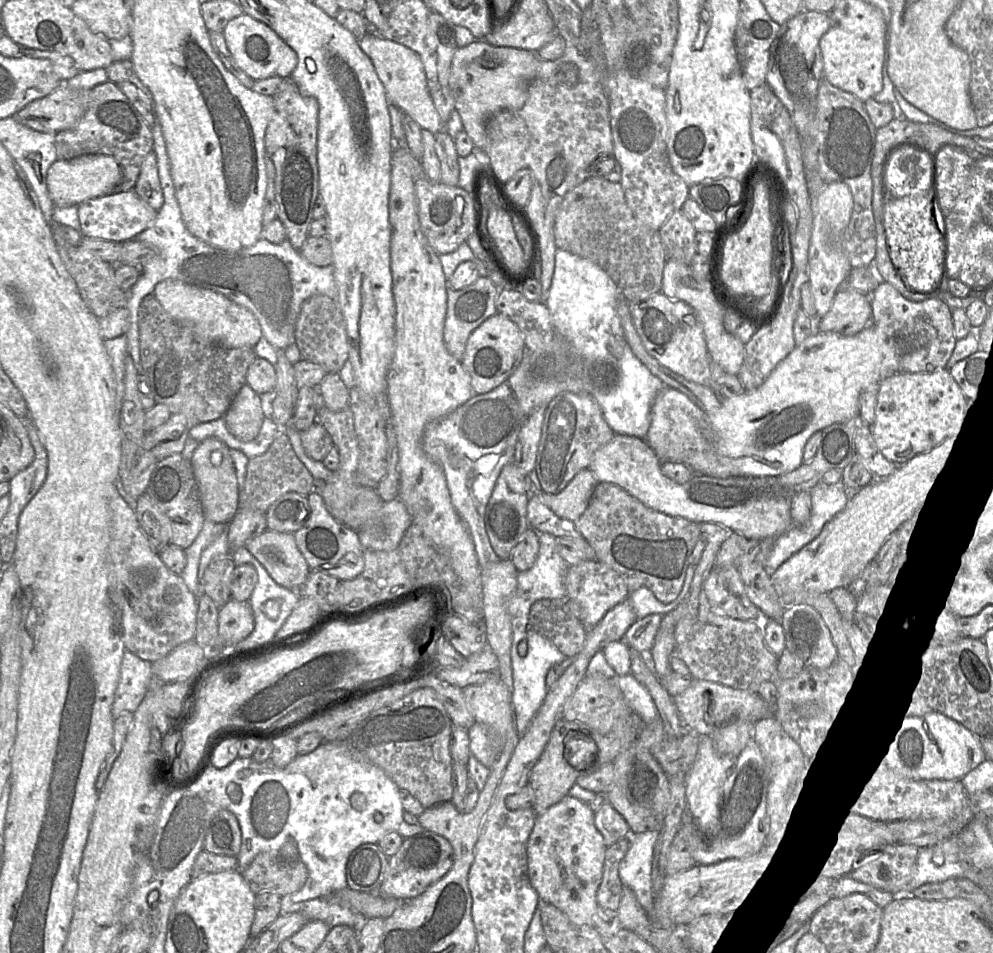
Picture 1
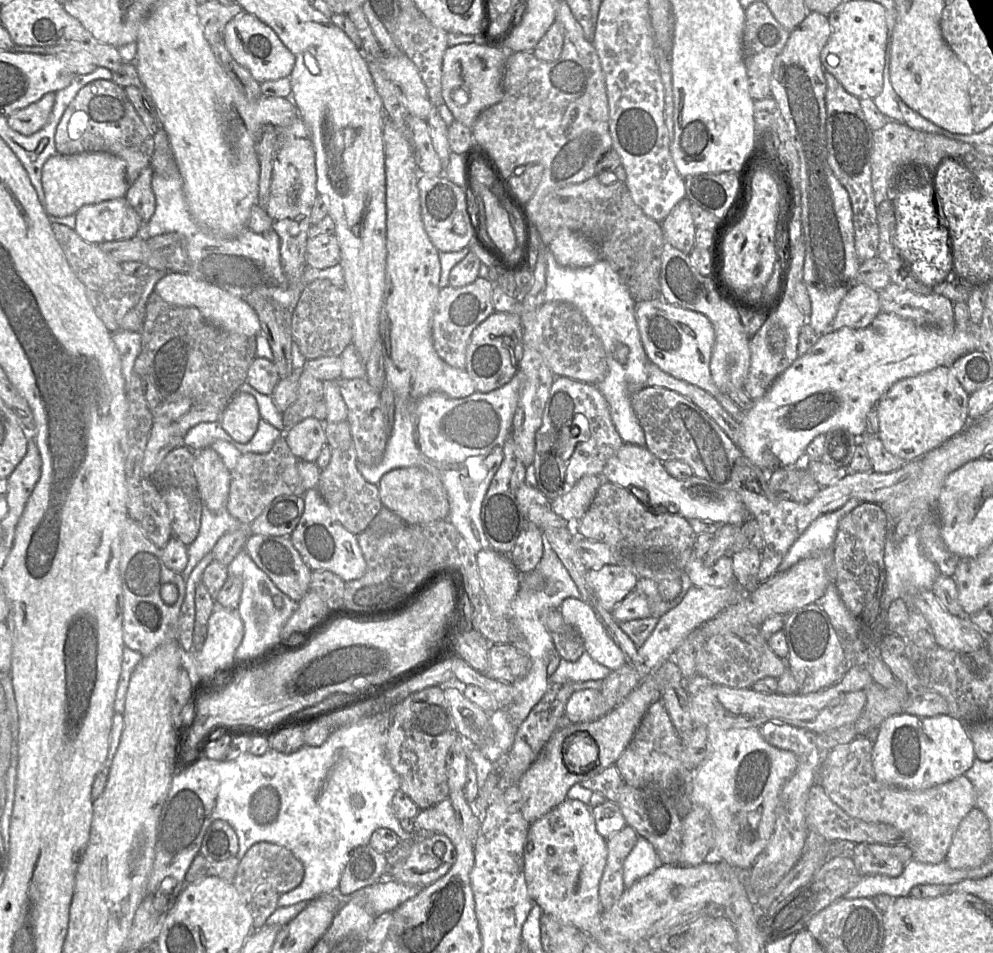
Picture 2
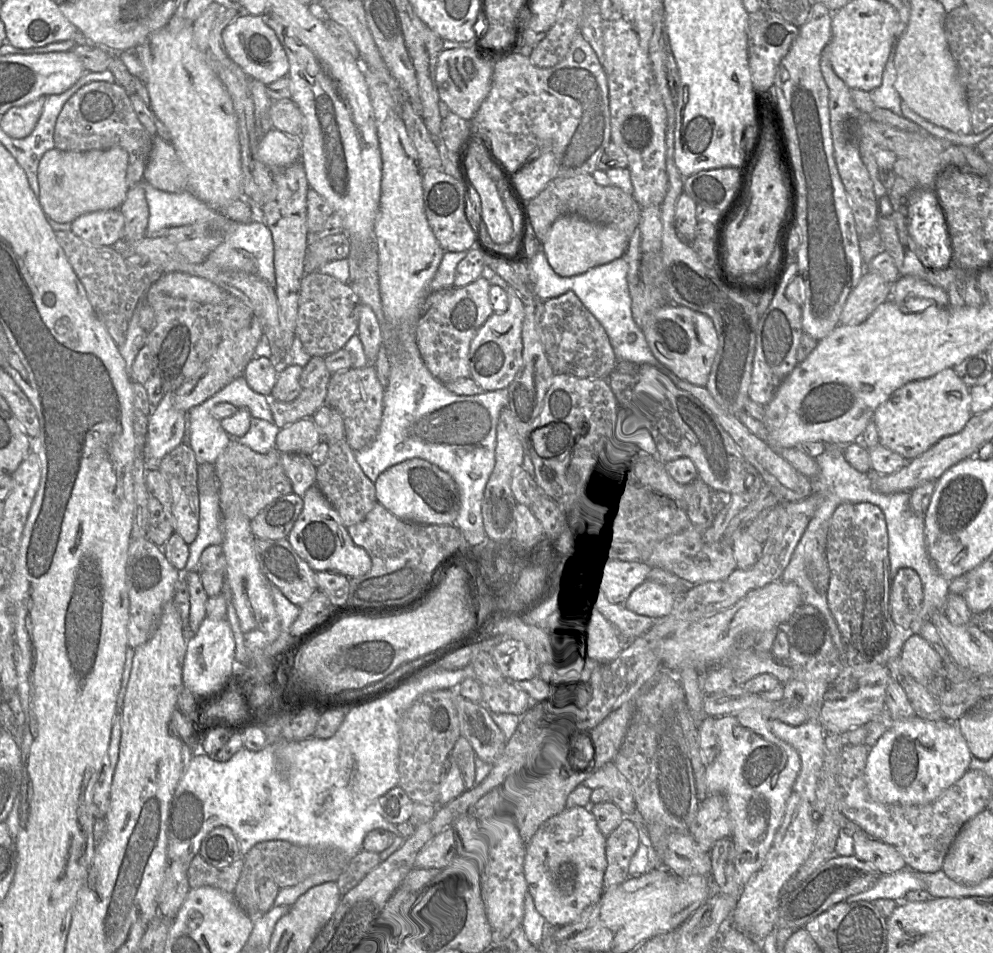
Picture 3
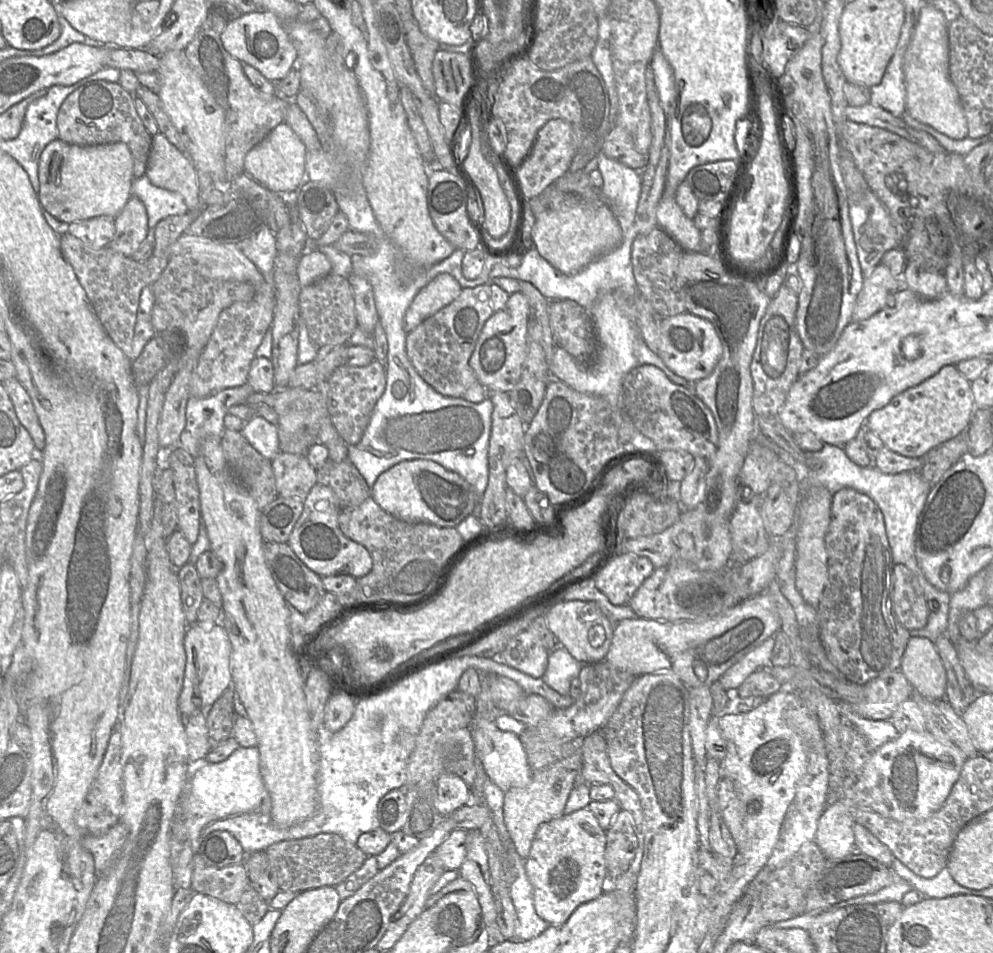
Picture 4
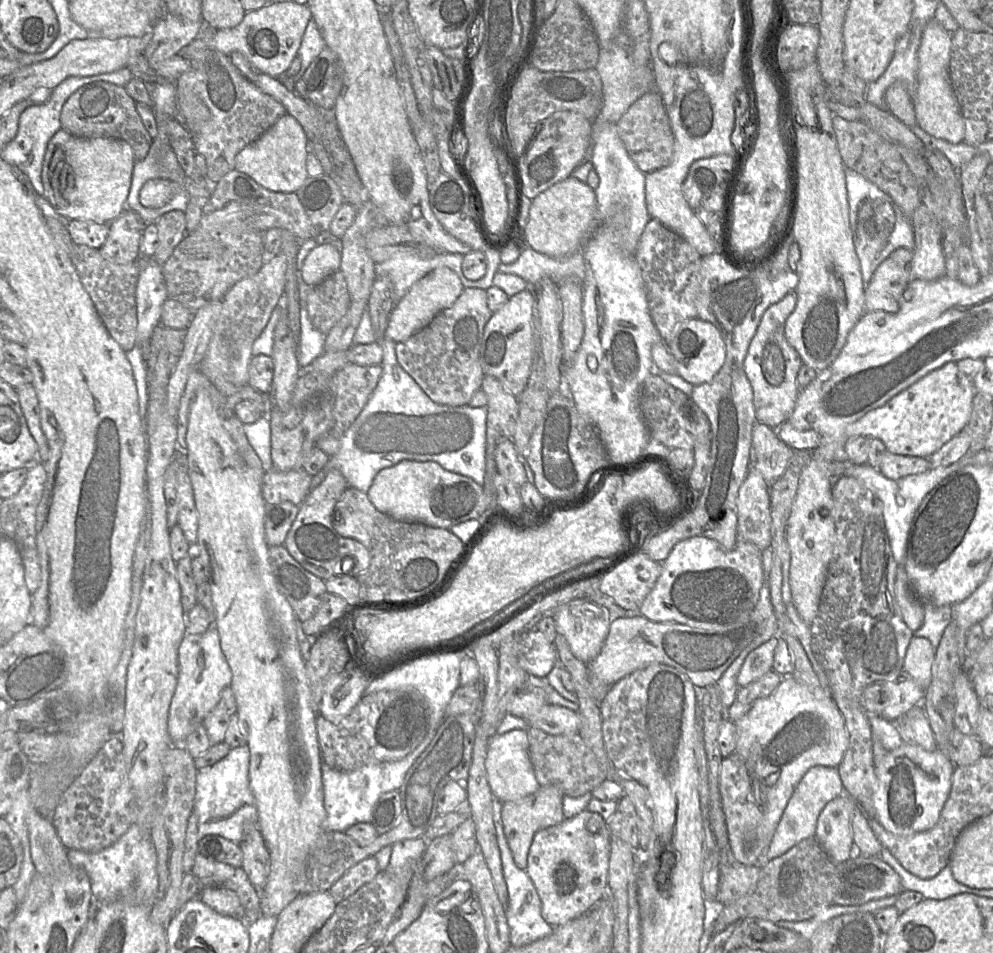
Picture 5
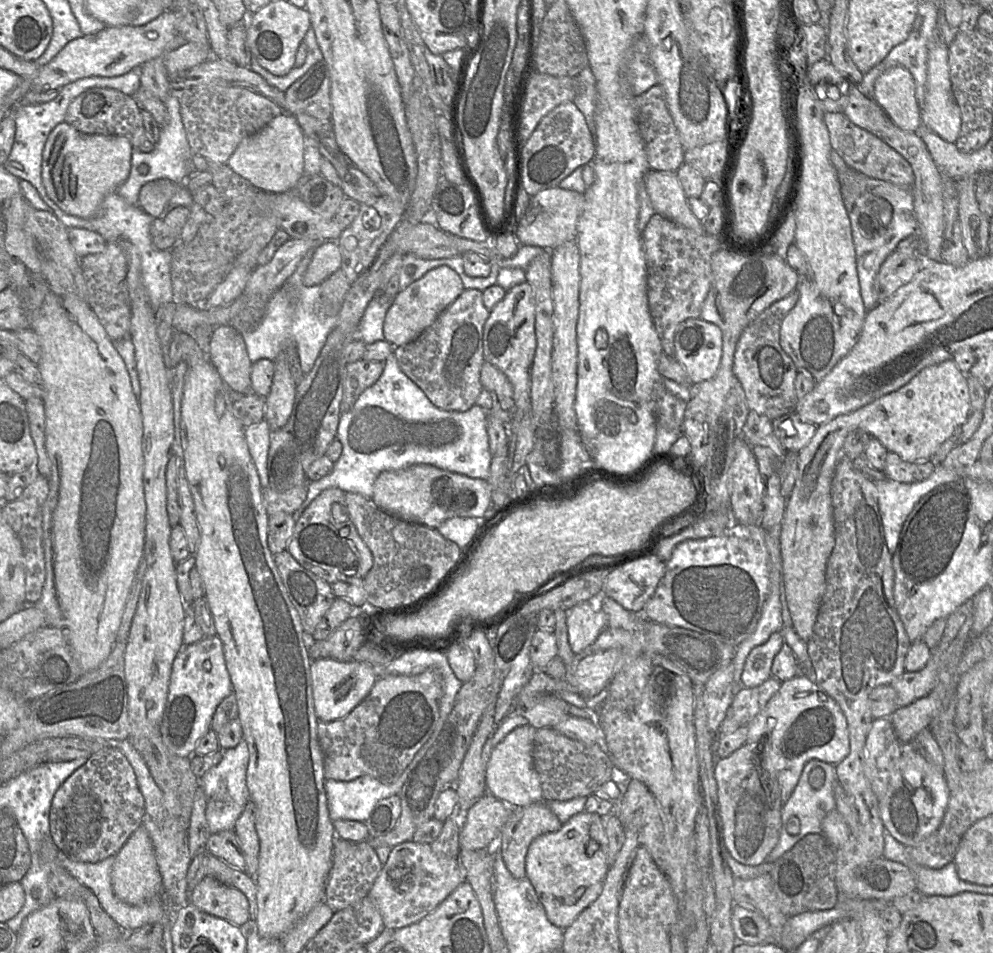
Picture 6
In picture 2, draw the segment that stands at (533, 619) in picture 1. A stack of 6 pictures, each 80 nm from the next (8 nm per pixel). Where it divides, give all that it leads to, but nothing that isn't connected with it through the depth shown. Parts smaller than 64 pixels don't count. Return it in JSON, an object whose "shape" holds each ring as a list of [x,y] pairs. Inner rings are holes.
{"shape":[[[559,608],[543,611],[541,622],[551,635],[555,649],[561,658],[576,661],[585,651],[581,636],[564,621]]]}

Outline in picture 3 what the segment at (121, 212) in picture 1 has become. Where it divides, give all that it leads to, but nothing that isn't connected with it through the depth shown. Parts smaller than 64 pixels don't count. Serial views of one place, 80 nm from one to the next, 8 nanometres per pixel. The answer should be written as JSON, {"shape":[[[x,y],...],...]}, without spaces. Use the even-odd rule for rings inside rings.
{"shape":[[[120,209],[90,212],[71,223],[75,235],[93,245],[113,246],[121,240],[124,217]]]}

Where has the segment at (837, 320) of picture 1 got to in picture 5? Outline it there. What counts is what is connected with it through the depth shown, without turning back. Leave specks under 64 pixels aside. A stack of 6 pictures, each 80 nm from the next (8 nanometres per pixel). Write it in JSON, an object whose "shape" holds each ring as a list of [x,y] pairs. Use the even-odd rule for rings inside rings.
{"shape":[[[890,256],[876,269],[865,289],[865,310],[896,312],[898,299],[911,279],[908,266],[900,265]]]}

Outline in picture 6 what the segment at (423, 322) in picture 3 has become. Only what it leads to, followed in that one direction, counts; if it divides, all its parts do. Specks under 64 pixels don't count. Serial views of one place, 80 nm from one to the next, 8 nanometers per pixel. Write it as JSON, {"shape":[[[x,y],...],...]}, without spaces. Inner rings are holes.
{"shape":[[[464,289],[415,340],[394,347],[394,354],[404,374],[418,385],[439,409],[467,411],[475,405],[483,386],[480,370],[483,358],[483,328],[490,311],[483,304],[483,291]]]}

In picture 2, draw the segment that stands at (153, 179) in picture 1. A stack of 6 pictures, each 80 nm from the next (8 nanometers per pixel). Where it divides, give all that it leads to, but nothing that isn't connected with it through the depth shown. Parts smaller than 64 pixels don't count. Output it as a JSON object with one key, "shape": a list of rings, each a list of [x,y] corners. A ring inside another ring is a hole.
{"shape":[[[147,166],[139,175],[138,179],[128,187],[125,199],[139,214],[142,223],[149,222],[155,212],[156,199],[152,190],[154,171]]]}

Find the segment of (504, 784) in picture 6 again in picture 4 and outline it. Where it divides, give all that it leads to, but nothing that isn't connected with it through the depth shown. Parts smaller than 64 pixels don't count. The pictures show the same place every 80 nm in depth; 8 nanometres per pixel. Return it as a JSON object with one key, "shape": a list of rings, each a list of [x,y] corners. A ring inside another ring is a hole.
{"shape":[[[474,716],[470,729],[476,755],[482,761],[489,780],[504,792],[511,788],[523,788],[531,783],[533,772],[528,766],[527,755],[518,735],[500,730],[494,719],[484,717]]]}

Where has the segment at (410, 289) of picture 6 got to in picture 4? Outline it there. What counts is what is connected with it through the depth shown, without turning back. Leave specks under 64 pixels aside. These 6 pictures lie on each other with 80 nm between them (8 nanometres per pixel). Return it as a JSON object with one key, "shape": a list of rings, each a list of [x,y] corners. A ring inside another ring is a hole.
{"shape":[[[440,273],[416,294],[404,316],[407,334],[436,312],[453,302],[461,285],[448,273]]]}

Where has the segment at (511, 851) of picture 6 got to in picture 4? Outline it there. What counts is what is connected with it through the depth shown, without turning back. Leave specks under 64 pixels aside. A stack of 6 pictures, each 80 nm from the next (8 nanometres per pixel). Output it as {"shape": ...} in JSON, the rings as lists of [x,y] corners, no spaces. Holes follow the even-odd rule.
{"shape":[[[599,730],[599,731],[596,731],[596,732],[593,732],[593,733],[589,734],[588,736],[584,737],[583,739],[580,739],[580,740],[579,740],[579,739],[573,739],[572,741],[570,741],[570,742],[568,742],[568,743],[565,743],[565,744],[563,745],[563,757],[562,757],[560,760],[558,760],[557,762],[553,763],[552,765],[550,765],[550,766],[548,766],[548,767],[546,767],[546,768],[544,768],[544,769],[542,769],[542,770],[540,770],[540,771],[537,771],[537,772],[533,773],[532,781],[531,781],[531,783],[530,783],[528,786],[523,787],[523,788],[511,788],[510,790],[506,791],[506,793],[504,794],[504,804],[503,804],[504,823],[505,823],[505,826],[506,826],[506,828],[507,828],[507,831],[508,831],[508,833],[509,833],[510,841],[511,841],[513,847],[515,848],[515,851],[517,852],[517,854],[518,854],[522,859],[526,859],[526,858],[528,857],[529,851],[530,851],[530,847],[531,847],[531,844],[532,844],[532,841],[533,841],[533,838],[534,838],[534,836],[535,836],[535,833],[536,833],[537,829],[540,827],[540,825],[542,825],[542,824],[545,823],[545,822],[548,822],[548,821],[550,821],[550,820],[553,820],[553,819],[558,818],[558,817],[560,817],[561,815],[563,815],[563,811],[564,811],[566,802],[567,802],[567,800],[568,800],[569,794],[570,794],[571,790],[574,788],[574,786],[577,785],[578,777],[582,776],[582,767],[583,767],[582,744],[583,744],[583,741],[584,741],[585,738],[587,738],[587,737],[589,737],[589,736],[595,734],[595,733],[601,735],[601,736],[604,738],[604,740],[605,740],[605,737],[604,737],[603,733],[601,732],[601,730]]]}

